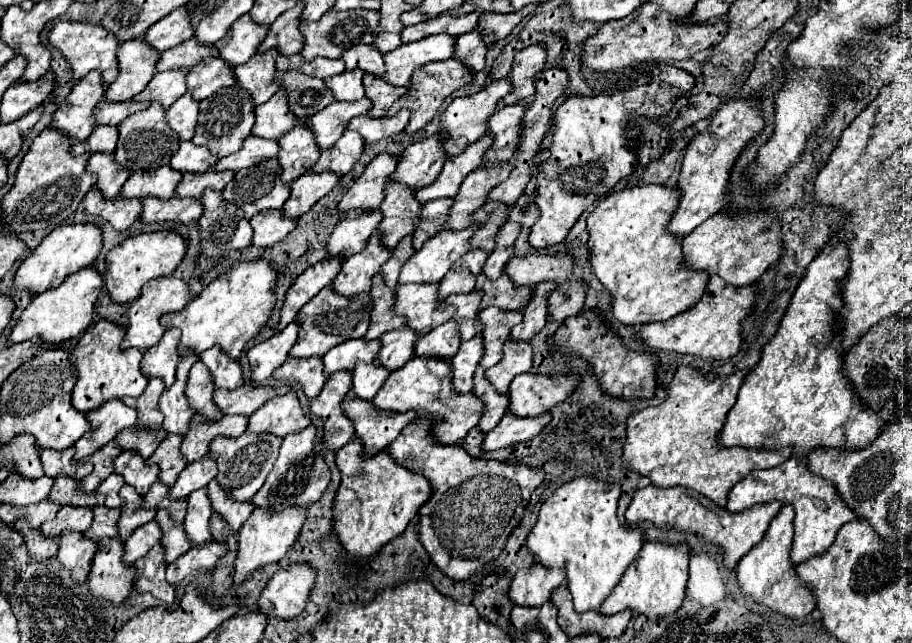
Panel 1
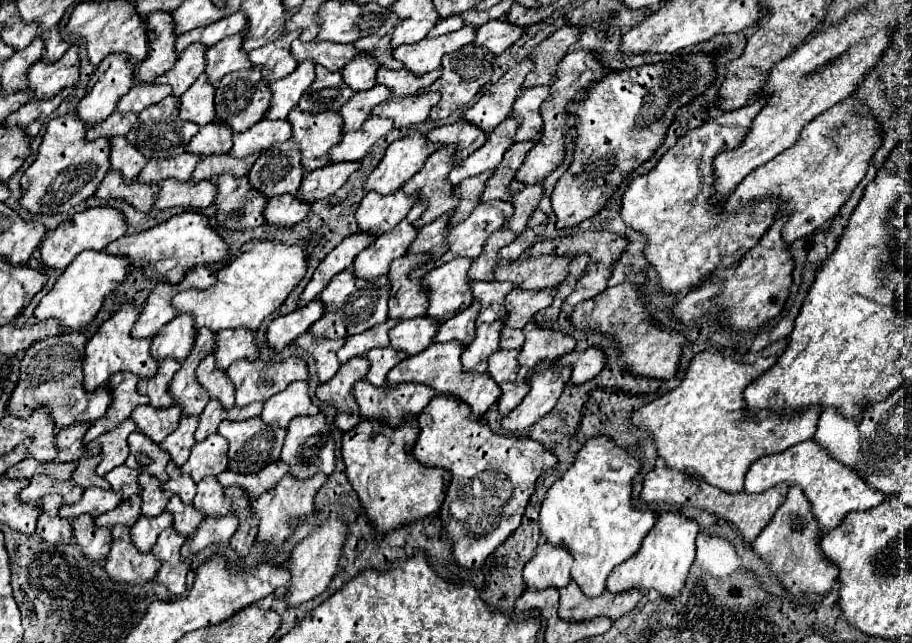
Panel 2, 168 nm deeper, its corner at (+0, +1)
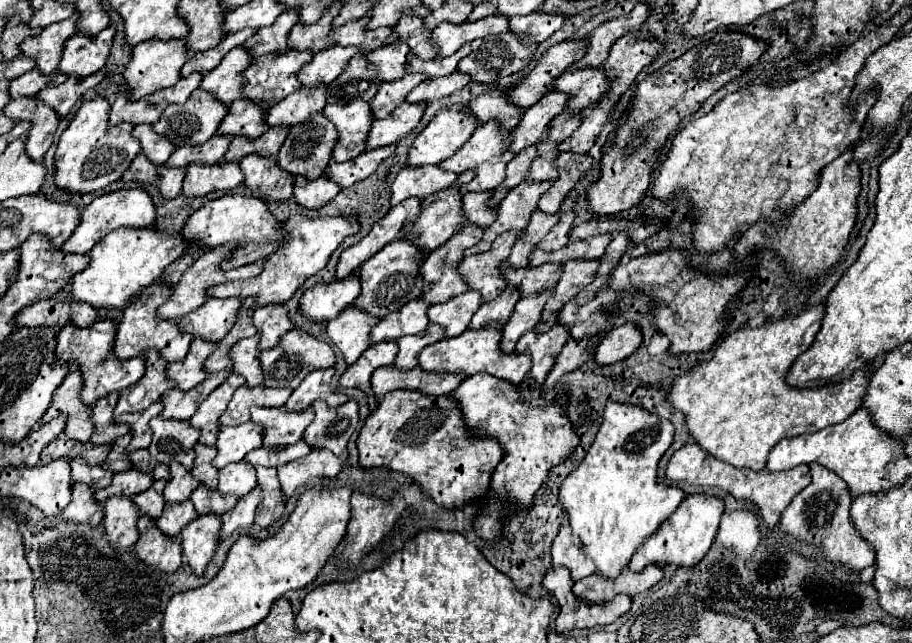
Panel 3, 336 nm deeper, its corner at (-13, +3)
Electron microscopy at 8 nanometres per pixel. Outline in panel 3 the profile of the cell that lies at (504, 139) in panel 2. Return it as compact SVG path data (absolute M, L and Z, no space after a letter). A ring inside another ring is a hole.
M553 91L545 97L541 97L541 101L537 101L537 105L529 107L525 111L521 123L513 131L513 143L509 145L509 151L517 155L521 149L539 143L549 133L551 121L567 107L567 99L569 99L567 93Z

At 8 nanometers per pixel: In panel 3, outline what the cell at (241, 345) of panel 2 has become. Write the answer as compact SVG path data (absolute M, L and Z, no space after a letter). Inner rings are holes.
M265 305L265 309L253 311L253 323L261 333L261 349L275 347L281 337L293 329L293 321L289 319L287 305Z

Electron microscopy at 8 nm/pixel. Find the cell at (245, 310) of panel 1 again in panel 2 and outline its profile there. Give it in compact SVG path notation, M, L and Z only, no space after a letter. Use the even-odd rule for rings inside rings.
M272 241L250 243L254 247L242 249L228 265L218 271L218 281L208 289L182 291L172 299L176 313L190 313L196 329L210 329L218 333L222 329L248 329L256 333L268 315L274 315L288 293L298 285L306 273L306 249L298 245L282 245Z

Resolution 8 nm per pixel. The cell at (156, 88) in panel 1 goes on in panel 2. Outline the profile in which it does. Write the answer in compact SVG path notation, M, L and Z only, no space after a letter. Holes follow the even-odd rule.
M202 45L188 47L188 51L178 55L176 63L172 65L172 69L166 71L164 75L156 77L154 83L170 85L172 87L172 95L180 97L196 81L196 77L204 73L204 65L206 65L204 53L206 53L206 49Z

